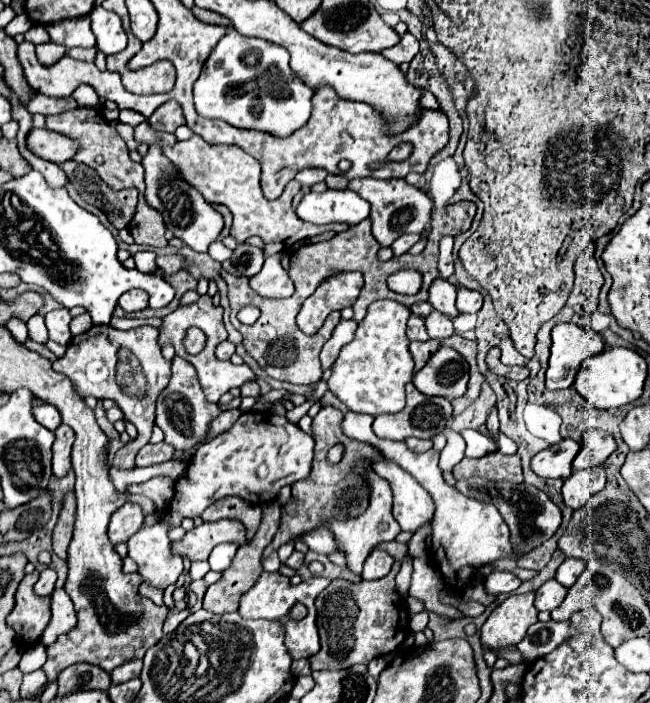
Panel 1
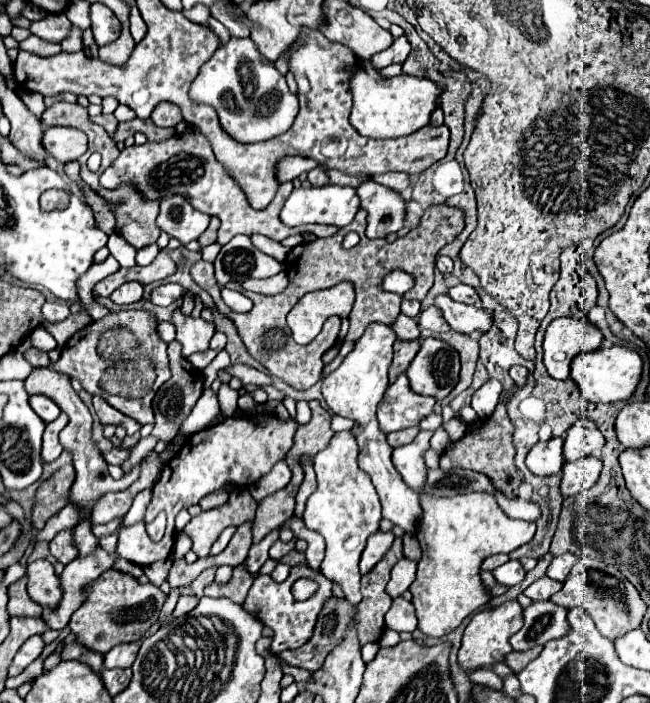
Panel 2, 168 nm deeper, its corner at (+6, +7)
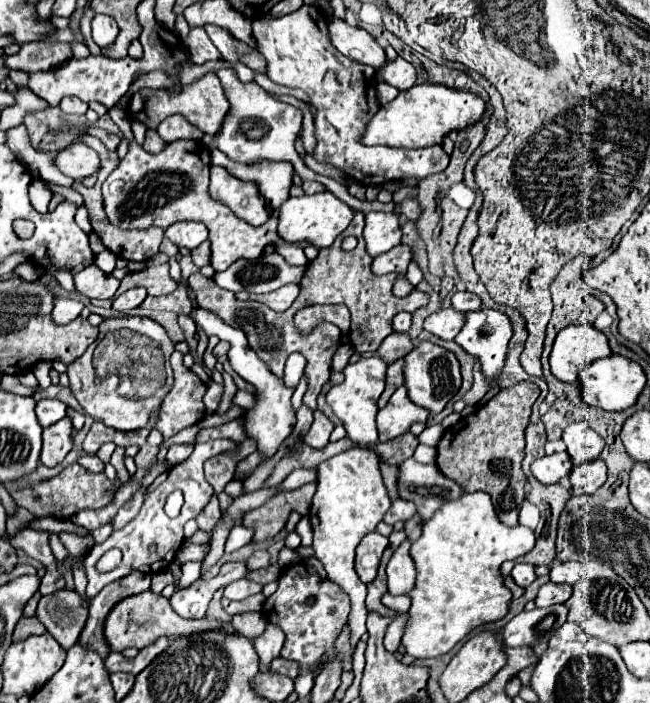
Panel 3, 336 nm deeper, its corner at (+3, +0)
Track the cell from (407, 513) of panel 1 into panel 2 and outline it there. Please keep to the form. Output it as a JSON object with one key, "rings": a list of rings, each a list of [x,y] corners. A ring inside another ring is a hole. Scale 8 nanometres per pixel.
{"rings":[[[370,324],[368,330],[364,332],[364,336],[356,342],[354,350],[344,358],[340,368],[330,372],[322,380],[322,396],[334,414],[354,420],[356,426],[352,428],[352,434],[358,440],[358,448],[360,448],[358,464],[364,472],[370,474],[370,478],[374,482],[374,488],[382,502],[382,516],[388,518],[390,522],[398,524],[402,530],[414,532],[422,518],[420,498],[412,488],[408,488],[404,484],[402,476],[394,468],[394,464],[390,460],[392,448],[386,442],[386,434],[380,432],[378,420],[376,420],[376,408],[388,388],[388,366],[392,364],[394,340],[396,340],[396,336],[390,330],[390,326]]]}

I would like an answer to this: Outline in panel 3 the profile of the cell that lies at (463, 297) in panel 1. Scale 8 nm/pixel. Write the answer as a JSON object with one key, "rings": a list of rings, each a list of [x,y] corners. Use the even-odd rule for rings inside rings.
{"rings":[[[457,291],[453,297],[451,297],[451,307],[455,311],[461,311],[461,313],[467,313],[467,311],[477,311],[481,309],[481,299],[469,291]]]}

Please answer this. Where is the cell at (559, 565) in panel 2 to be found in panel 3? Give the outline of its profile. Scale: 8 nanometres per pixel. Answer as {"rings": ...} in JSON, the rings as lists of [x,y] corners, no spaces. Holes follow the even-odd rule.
{"rings":[[[577,561],[559,563],[559,565],[555,565],[551,569],[549,577],[551,577],[553,583],[569,583],[569,585],[573,585],[581,577],[581,563],[577,563]]]}

